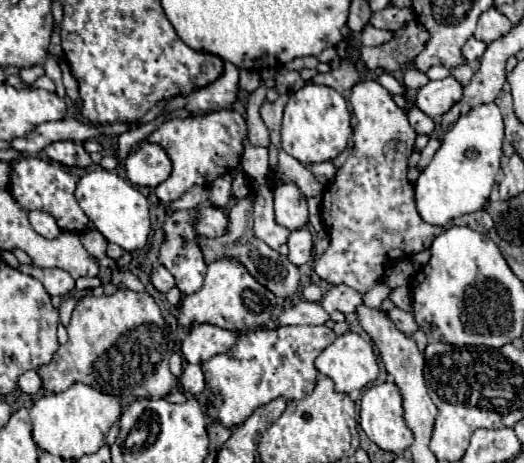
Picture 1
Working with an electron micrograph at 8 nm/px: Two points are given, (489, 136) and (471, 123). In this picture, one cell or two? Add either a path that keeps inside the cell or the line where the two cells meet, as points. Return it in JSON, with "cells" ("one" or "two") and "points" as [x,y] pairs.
{"cells":"one","points":[[484,124]]}

